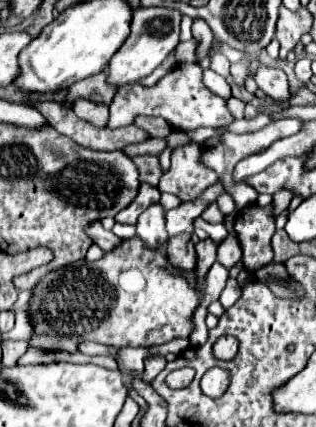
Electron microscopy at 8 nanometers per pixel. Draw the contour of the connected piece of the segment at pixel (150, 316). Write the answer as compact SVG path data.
M133 237L93 263L83 259L51 269L39 279L29 299L29 317L35 331L29 347L75 353L85 341L113 347L149 347L175 337L189 337L191 315L201 295L195 293L193 271L179 273L167 263L165 255L147 253L139 237Z

